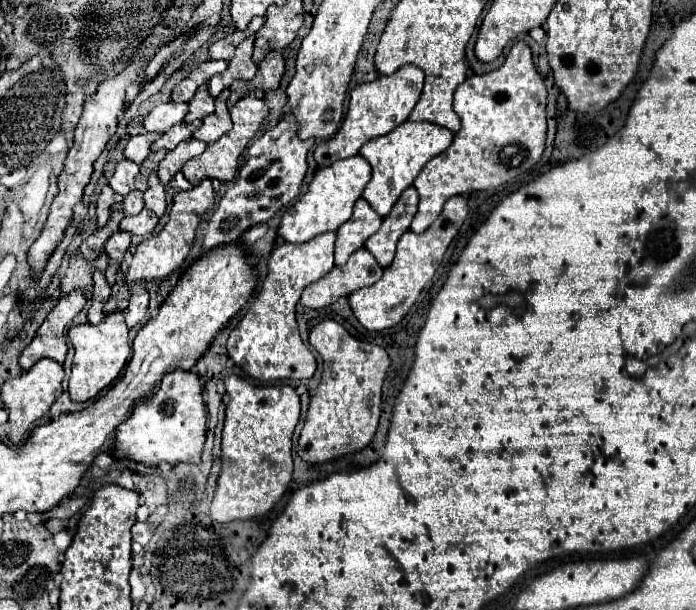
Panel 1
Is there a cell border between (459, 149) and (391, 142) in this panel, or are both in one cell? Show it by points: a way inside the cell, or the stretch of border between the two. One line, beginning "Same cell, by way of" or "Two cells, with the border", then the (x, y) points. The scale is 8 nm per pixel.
Two cells, with the border (413, 186), (414, 179), (424, 168), (424, 165), (432, 157), (436, 157), (444, 149), (447, 149), (450, 143), (452, 143), (455, 134)

